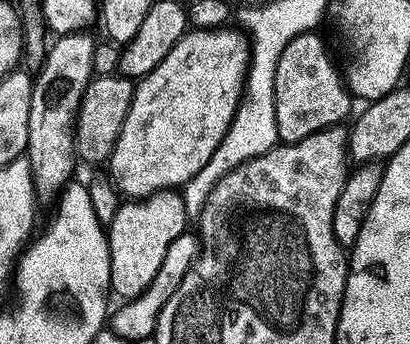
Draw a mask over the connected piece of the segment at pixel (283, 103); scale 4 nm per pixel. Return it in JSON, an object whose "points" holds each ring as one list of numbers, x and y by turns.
{"points":[[311,32,301,34,280,56,280,64,276,68,276,128,279,139,289,144,308,140,308,136,316,136,325,130,331,130,334,126,343,125,350,114,350,109,356,105,355,99,347,86,343,71,334,63,326,42,321,38,321,33]]}

